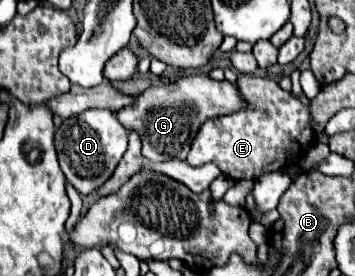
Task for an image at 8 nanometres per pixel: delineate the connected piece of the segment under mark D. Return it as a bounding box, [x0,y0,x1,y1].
[55,110,127,194]

